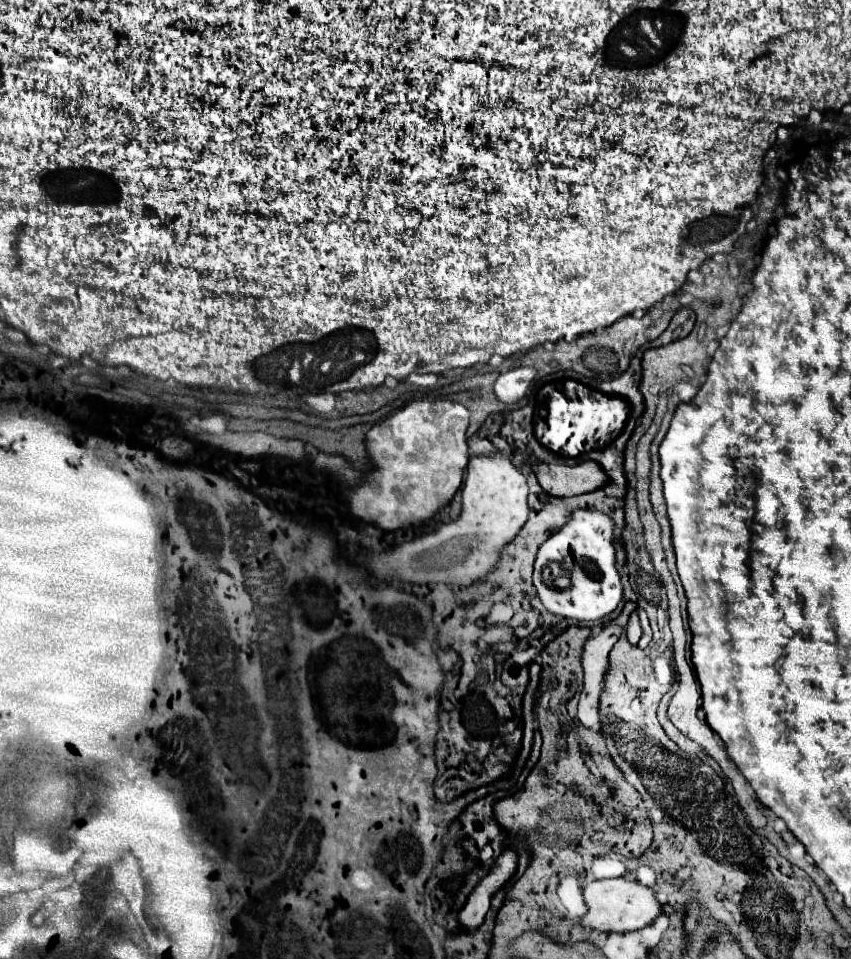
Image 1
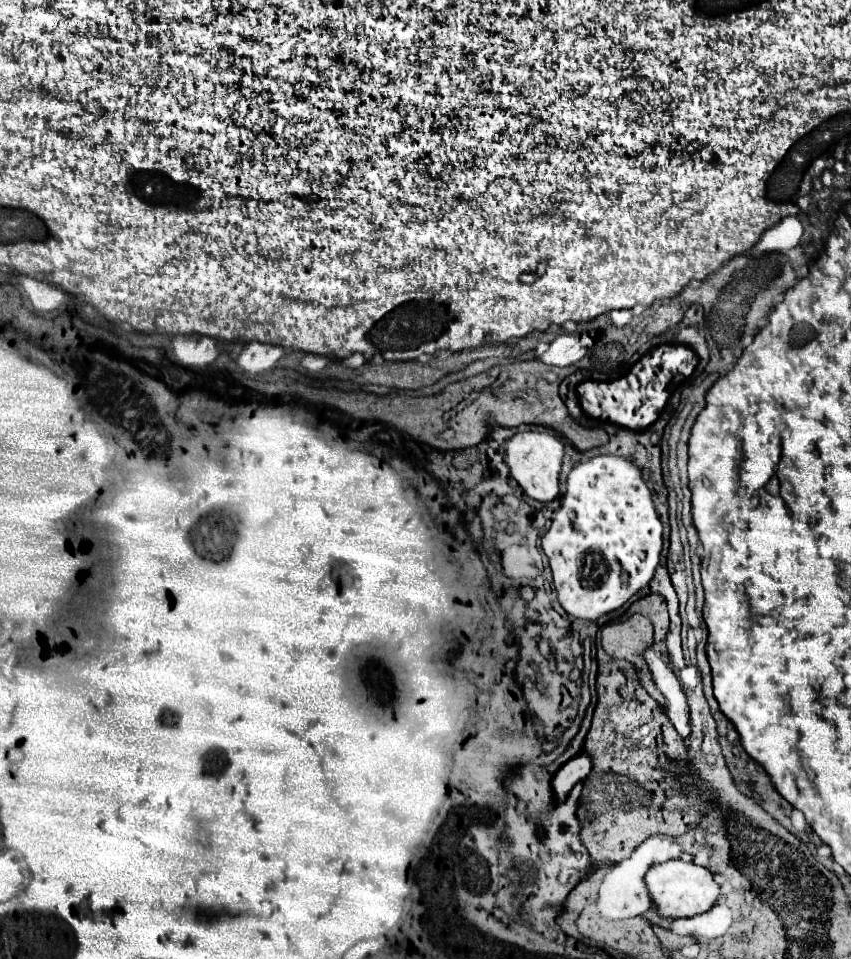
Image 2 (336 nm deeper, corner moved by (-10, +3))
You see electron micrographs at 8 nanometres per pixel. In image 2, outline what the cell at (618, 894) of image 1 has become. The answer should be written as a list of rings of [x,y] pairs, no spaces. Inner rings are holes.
[[[669,860],[651,866],[645,874],[645,884],[657,914],[663,918],[691,918],[703,914],[715,904],[719,896],[719,884],[713,880],[713,874],[703,866],[683,860]]]

